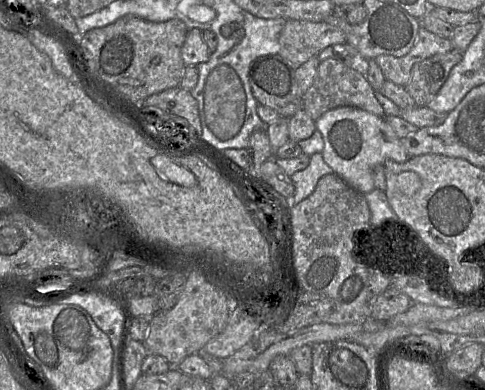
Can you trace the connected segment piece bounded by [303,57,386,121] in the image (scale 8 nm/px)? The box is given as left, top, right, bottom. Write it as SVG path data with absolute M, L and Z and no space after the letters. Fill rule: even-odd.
M331 57L320 61L312 85L303 94L303 109L316 121L327 111L341 106L356 107L380 117L386 116L367 78L339 58Z

